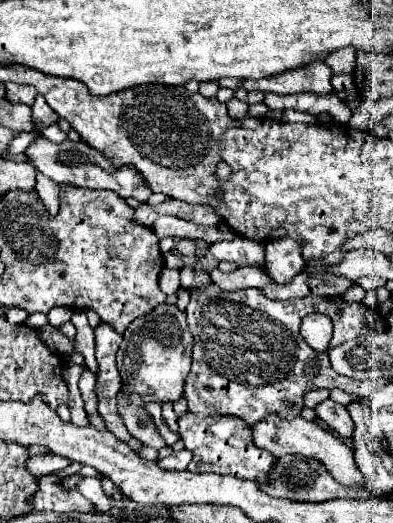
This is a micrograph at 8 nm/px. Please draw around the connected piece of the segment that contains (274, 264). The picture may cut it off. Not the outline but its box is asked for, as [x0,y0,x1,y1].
[265,237,306,284]

